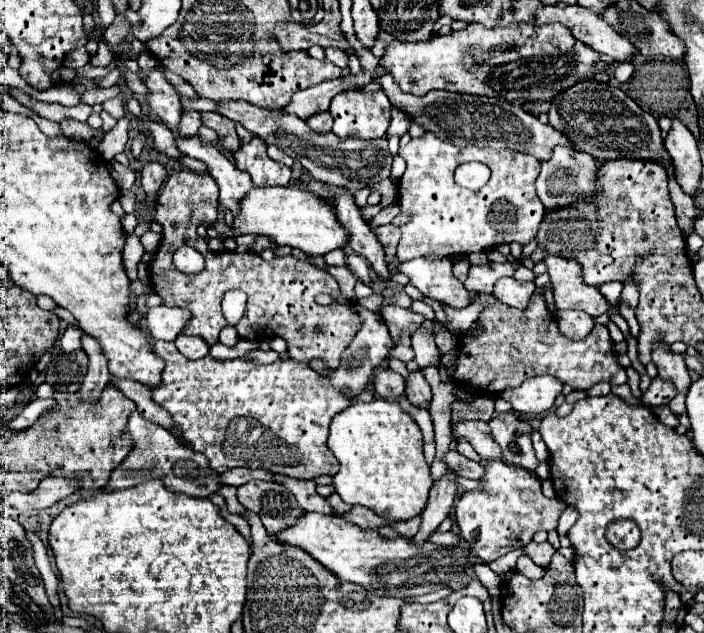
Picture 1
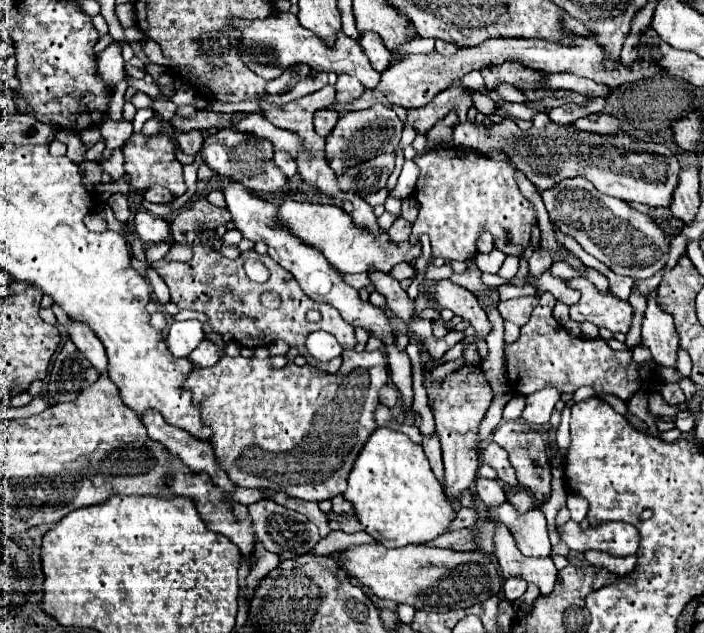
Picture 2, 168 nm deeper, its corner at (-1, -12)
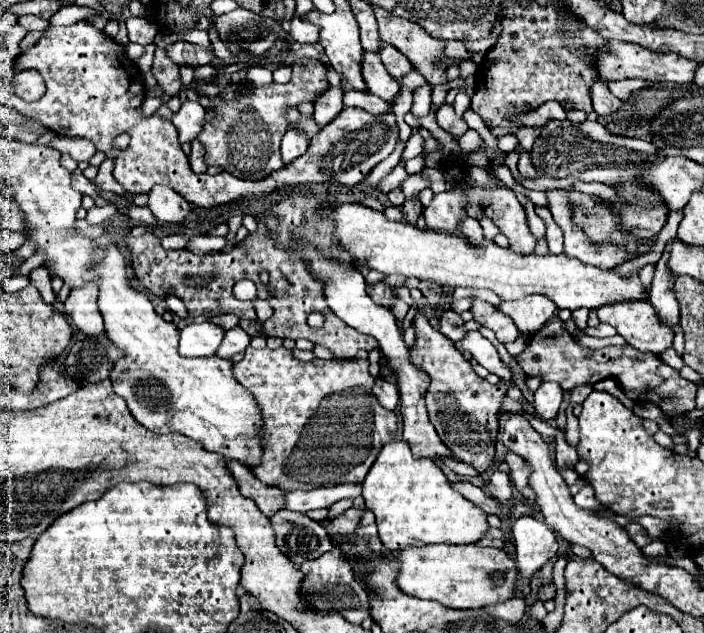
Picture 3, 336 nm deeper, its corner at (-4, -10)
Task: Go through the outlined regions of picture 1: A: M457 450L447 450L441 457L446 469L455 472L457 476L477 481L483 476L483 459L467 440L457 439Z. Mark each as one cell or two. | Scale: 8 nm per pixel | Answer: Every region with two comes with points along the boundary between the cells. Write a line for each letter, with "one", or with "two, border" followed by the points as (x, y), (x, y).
A: two, border (456, 450), (469, 459), (482, 462)

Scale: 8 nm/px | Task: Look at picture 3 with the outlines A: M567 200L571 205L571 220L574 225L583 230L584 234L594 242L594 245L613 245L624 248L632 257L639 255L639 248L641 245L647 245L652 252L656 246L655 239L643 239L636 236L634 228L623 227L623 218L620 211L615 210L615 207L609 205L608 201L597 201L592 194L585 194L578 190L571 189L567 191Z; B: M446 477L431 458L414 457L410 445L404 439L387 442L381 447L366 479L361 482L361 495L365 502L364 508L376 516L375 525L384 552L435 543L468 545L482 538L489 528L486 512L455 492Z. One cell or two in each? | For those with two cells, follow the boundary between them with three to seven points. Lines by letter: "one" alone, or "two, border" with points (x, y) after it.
A: one
B: one

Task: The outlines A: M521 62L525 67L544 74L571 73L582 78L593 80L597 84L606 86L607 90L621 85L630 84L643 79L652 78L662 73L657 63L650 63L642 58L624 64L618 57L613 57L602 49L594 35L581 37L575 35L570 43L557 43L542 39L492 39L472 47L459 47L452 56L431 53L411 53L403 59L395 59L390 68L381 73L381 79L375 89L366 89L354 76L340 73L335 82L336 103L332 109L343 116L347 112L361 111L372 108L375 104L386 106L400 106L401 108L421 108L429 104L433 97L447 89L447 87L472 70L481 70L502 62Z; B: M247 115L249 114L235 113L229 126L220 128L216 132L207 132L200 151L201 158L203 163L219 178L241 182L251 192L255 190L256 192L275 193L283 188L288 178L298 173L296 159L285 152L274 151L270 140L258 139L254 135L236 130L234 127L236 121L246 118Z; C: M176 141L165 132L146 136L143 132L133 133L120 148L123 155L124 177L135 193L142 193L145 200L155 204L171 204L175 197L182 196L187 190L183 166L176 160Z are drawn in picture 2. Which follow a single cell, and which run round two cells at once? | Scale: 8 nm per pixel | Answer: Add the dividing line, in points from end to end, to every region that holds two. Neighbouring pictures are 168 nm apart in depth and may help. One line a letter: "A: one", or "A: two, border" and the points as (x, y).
A: two, border (366, 90), (346, 104), (336, 103)
B: two, border (274, 151), (273, 162), (287, 178)
C: two, border (142, 193), (151, 185), (160, 184), (174, 197)

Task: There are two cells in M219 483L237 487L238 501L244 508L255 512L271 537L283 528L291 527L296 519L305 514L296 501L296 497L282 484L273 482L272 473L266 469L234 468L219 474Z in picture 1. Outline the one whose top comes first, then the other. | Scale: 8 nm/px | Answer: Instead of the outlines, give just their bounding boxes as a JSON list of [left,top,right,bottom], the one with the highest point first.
[[219,468,273,486],[237,479,305,537]]

